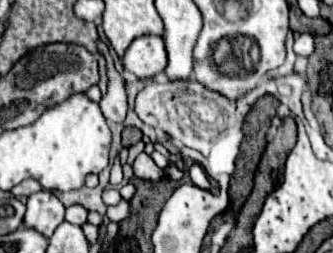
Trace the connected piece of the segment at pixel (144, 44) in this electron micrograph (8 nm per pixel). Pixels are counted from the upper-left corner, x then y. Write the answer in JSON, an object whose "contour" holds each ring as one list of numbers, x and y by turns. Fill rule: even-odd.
{"contour":[[137,37,123,55,123,67,139,79,151,79,167,67,167,51,161,37]]}

